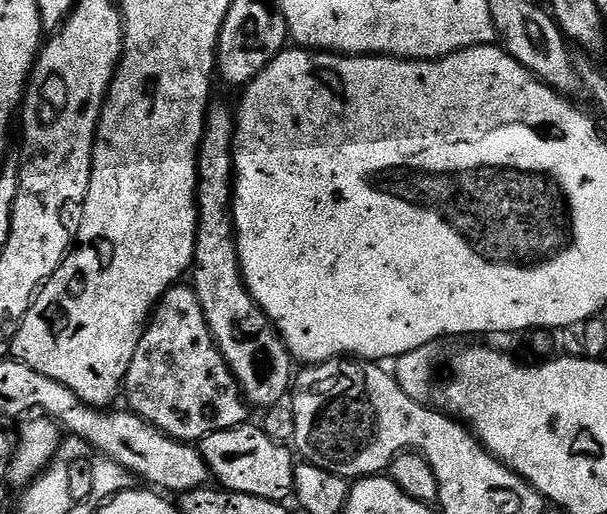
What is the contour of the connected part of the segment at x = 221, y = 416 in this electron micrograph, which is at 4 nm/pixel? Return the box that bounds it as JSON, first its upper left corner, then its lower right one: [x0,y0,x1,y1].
[125,284,249,443]

